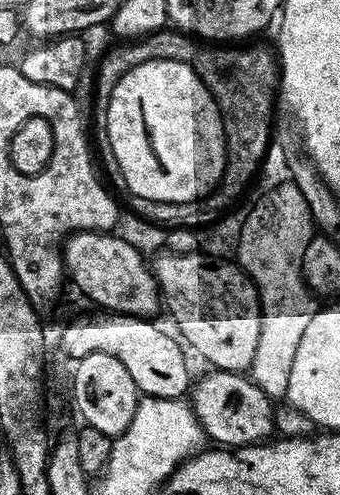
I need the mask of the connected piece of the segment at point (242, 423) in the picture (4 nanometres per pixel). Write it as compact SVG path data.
M208 371L204 380L196 379L189 392L189 403L195 410L206 439L232 450L264 443L275 432L275 409L272 397L266 396L254 380L241 372Z

